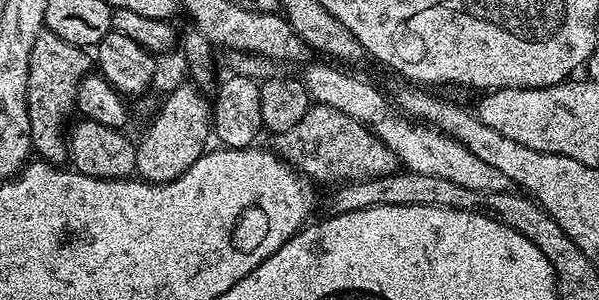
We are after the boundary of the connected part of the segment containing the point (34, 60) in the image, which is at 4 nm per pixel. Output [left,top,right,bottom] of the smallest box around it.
[28,29,92,164]

